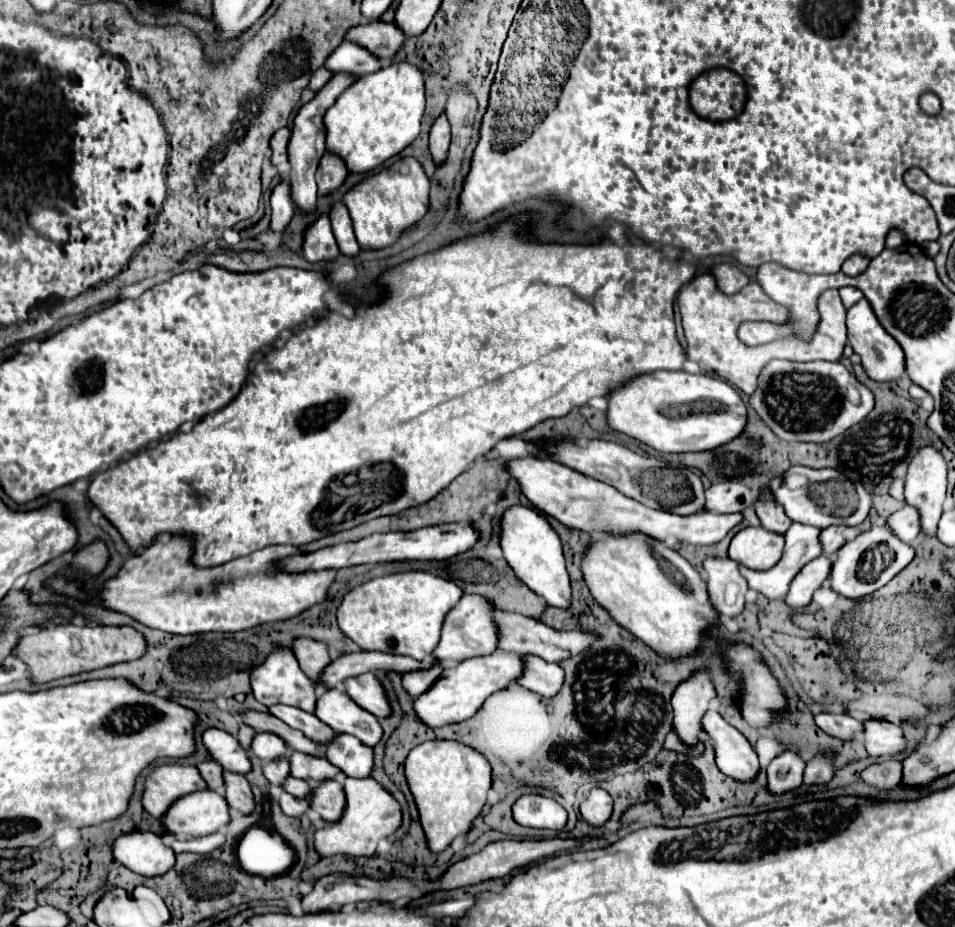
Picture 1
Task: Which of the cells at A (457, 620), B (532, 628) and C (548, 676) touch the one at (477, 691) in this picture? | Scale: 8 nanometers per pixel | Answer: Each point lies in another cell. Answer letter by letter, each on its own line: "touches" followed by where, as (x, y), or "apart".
A: touches (464, 659)
B: touches (509, 652)
C: touches (521, 670)

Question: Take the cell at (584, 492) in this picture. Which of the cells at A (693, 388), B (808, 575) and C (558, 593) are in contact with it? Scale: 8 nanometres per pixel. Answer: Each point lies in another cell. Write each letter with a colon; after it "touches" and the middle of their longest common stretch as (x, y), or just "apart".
A: apart
B: apart
C: touches (539, 511)

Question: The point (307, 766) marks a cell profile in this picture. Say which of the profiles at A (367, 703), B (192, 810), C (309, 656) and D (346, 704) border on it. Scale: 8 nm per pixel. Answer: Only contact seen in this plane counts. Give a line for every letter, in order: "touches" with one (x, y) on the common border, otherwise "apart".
A: apart
B: apart
C: apart
D: apart

